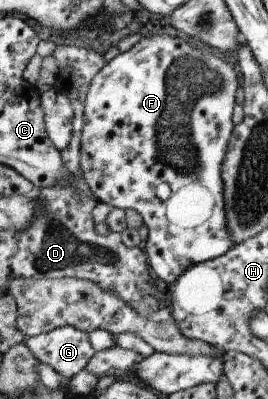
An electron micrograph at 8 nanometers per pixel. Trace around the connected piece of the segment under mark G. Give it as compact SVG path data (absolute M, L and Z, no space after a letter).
M61 326L52 332L30 337L25 342L38 361L71 380L95 356L89 336L89 332L75 326Z

